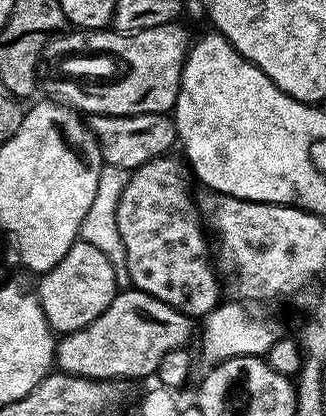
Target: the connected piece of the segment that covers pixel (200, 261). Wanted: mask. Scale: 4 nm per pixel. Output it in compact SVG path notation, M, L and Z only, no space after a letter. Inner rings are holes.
M174 154L157 156L127 175L126 185L118 199L116 226L120 230L120 242L124 242L126 259L124 272L130 275L129 283L138 291L172 306L177 312L183 312L185 316L201 318L207 316L220 303L218 297L220 276L211 257L210 260L206 257L207 233L204 231L199 209L197 212L193 202L190 201L192 180L188 175L187 165L177 155L175 156Z

